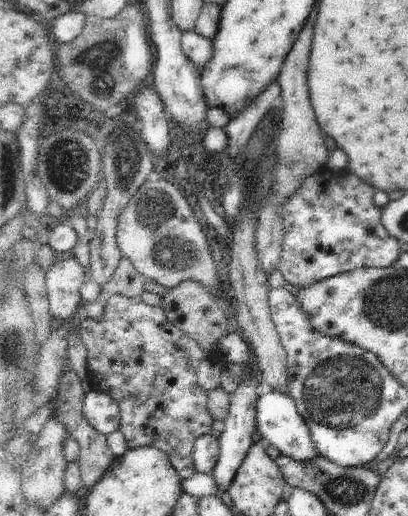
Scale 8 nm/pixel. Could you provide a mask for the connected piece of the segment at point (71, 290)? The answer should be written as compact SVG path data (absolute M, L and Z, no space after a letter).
M78 256L54 264L46 274L50 312L55 318L67 321L75 315L82 300L82 288L87 276Z

